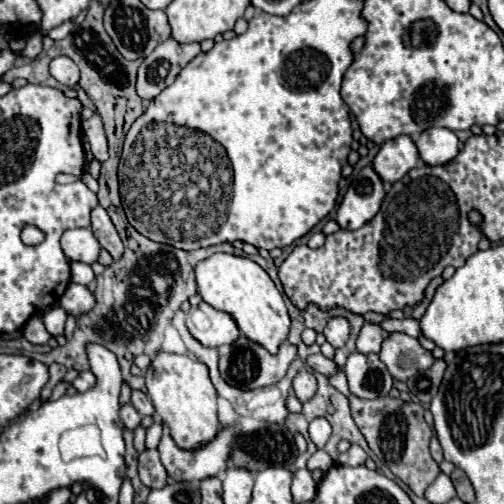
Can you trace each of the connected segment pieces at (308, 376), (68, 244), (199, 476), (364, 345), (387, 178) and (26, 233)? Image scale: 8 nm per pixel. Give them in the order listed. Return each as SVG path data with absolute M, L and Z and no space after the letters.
M305 368L295 376L293 380L293 390L295 390L295 396L301 400L301 402L307 402L315 396L317 392L317 380L311 372L307 372Z
M91 228L65 230L61 236L61 248L71 262L85 262L85 264L97 262L101 250Z
M221 430L217 438L209 442L207 446L195 452L187 452L187 450L177 448L171 436L163 434L159 442L159 454L161 454L161 462L167 474L175 482L203 480L209 476L217 476L221 470L227 468L231 446L235 440L237 440L235 434Z
M365 322L365 326L361 328L359 332L359 338L357 338L357 350L361 354L369 354L369 352L379 352L381 350L381 344L385 338L389 338L391 334L381 330L377 324L369 324Z
M397 136L387 140L373 160L373 170L383 182L393 184L401 180L419 162L419 152L409 136Z
M25 226L25 228L21 230L21 240L23 240L25 244L35 246L35 244L41 244L41 242L45 240L45 234L43 234L37 226Z

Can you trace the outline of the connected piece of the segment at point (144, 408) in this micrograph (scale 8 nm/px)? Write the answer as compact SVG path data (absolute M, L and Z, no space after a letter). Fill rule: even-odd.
M133 390L133 392L131 392L131 404L135 406L135 410L137 410L141 416L153 416L153 404L149 402L149 398L147 398L145 392Z

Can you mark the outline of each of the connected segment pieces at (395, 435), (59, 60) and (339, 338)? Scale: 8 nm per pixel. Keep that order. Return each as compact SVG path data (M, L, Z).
M341 368L335 376L329 378L329 382L349 398L351 416L353 416L357 428L361 430L361 434L365 436L373 454L379 460L383 460L387 464L387 468L397 478L401 478L417 496L423 496L427 486L437 478L437 474L441 470L429 454L429 438L431 438L433 432L427 426L427 422L423 420L421 404L403 402L401 398L391 398L391 396L381 396L381 398L375 398L375 400L361 400L361 398L353 396L349 392L347 380L345 380L345 374L343 374Z
M55 56L49 62L49 72L57 82L65 86L75 86L79 82L79 68L69 56Z
M333 318L329 320L329 324L325 326L323 330L327 342L333 346L333 348L343 348L345 342L349 340L349 324L345 318Z

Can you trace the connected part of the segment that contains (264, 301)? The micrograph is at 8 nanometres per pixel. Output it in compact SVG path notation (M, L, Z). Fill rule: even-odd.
M217 252L195 266L195 278L197 278L199 296L209 306L227 312L237 322L243 336L261 344L267 352L277 354L279 346L289 336L291 320L279 290L275 288L273 280L259 264L251 262L249 258Z

